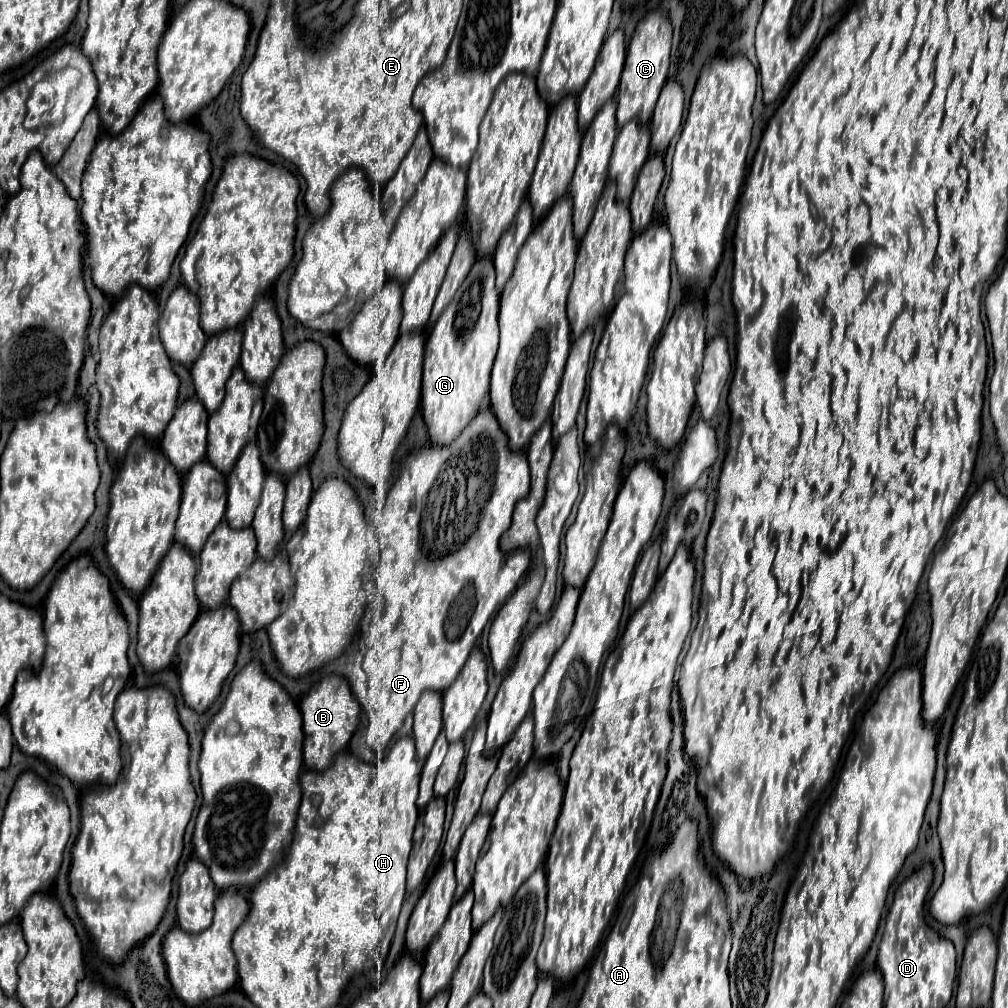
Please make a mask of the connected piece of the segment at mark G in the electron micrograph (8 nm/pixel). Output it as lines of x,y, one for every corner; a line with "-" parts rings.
481,256
473,264
467,280
455,292
451,304
443,310
443,316
435,322
427,344
425,344
425,360
423,360
423,384
421,384
421,410
425,424
429,426
431,442
439,446
451,444
461,430
471,422
471,418
479,412
483,398
489,394
489,374
495,360
499,344
499,292
495,288
495,270
491,264
491,256

